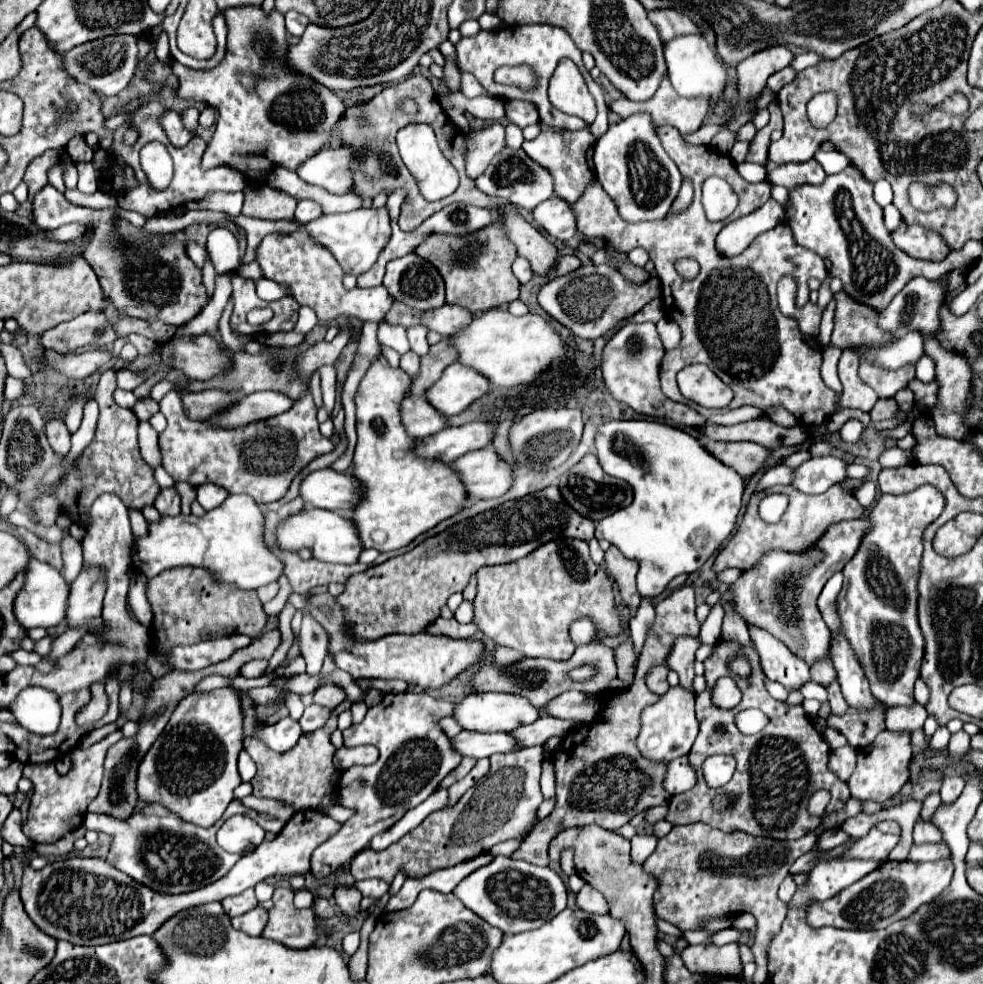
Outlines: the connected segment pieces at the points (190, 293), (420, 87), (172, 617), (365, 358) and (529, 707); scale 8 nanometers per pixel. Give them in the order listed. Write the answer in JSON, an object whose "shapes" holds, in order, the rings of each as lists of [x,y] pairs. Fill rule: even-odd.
{"shapes":[[[[52,185],[44,187],[34,197],[32,213],[34,221],[46,231],[54,231],[68,223],[80,223],[86,227],[82,257],[98,275],[104,297],[114,305],[114,311],[120,317],[162,321],[172,327],[182,327],[184,323],[192,321],[208,303],[208,291],[202,283],[202,271],[186,255],[186,249],[180,241],[162,243],[158,249],[126,245],[120,241],[118,235],[116,209],[92,209],[74,205]]],[[[416,73],[416,75],[410,75],[408,79],[400,81],[400,83],[394,83],[394,85],[388,85],[382,93],[378,93],[372,101],[368,103],[362,103],[362,105],[356,105],[356,107],[348,107],[346,115],[342,117],[340,121],[340,129],[342,129],[342,143],[344,145],[366,145],[370,149],[370,153],[362,159],[362,161],[354,161],[352,163],[352,171],[354,171],[354,193],[360,195],[360,197],[376,197],[382,189],[388,189],[388,191],[394,191],[396,187],[404,187],[408,191],[408,199],[406,203],[402,205],[402,213],[400,213],[400,227],[402,231],[412,231],[416,229],[420,223],[424,223],[430,215],[434,215],[436,211],[440,211],[442,207],[454,203],[454,201],[462,201],[462,203],[470,203],[470,205],[478,205],[478,207],[486,207],[488,211],[494,213],[494,217],[498,215],[498,209],[504,209],[506,205],[510,205],[510,201],[502,199],[502,197],[496,197],[496,195],[486,195],[482,193],[478,187],[476,187],[476,181],[470,179],[466,175],[466,153],[468,153],[468,147],[466,147],[466,133],[462,129],[458,129],[454,123],[448,121],[444,109],[440,107],[436,95],[434,95],[434,89],[432,89],[432,83]],[[410,99],[416,103],[418,107],[418,113],[404,113],[402,111],[402,103]],[[406,121],[420,121],[420,123],[428,123],[434,133],[436,133],[436,139],[438,139],[438,147],[440,151],[444,153],[444,157],[456,167],[458,175],[460,175],[460,185],[458,189],[450,195],[450,197],[444,197],[444,199],[438,199],[438,201],[426,201],[418,189],[418,183],[414,179],[414,175],[408,171],[408,167],[404,165],[404,161],[400,159],[400,153],[398,153],[398,147],[396,147],[396,133],[398,129],[406,127]]],[[[178,567],[178,571],[164,571],[148,581],[148,601],[154,611],[152,642],[156,647],[146,671],[152,677],[160,677],[172,670],[166,665],[168,649],[178,645],[194,645],[216,637],[228,637],[244,633],[256,637],[268,625],[268,615],[262,609],[256,591],[242,591],[232,583],[218,583],[216,575],[202,567]]],[[[366,321],[364,323],[360,341],[358,341],[358,351],[356,351],[356,357],[354,357],[354,365],[352,365],[348,377],[346,377],[346,383],[342,385],[342,407],[346,411],[344,429],[346,429],[346,437],[348,437],[348,451],[346,451],[344,457],[340,457],[332,465],[332,469],[336,472],[342,473],[346,471],[346,467],[352,461],[352,453],[354,453],[354,445],[356,445],[356,417],[354,417],[356,405],[354,405],[354,395],[356,395],[358,383],[364,377],[364,373],[368,371],[370,363],[376,361],[382,355],[382,345],[376,339],[376,331],[378,331],[378,323],[374,323],[374,321]]],[[[472,693],[464,701],[456,705],[454,719],[468,731],[514,731],[522,725],[530,725],[540,717],[540,711],[528,701],[528,697],[514,695],[514,693]]]]}

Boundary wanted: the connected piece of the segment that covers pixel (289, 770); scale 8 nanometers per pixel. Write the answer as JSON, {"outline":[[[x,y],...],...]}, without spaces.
{"outline":[[[346,699],[346,703],[340,703],[334,713],[332,719],[318,731],[314,733],[304,733],[296,747],[292,747],[290,751],[278,755],[274,751],[266,751],[266,747],[262,747],[262,743],[246,743],[246,751],[252,757],[252,761],[258,767],[256,777],[252,779],[252,787],[254,787],[254,795],[256,797],[266,797],[266,799],[276,799],[280,803],[284,803],[290,809],[316,809],[322,795],[330,791],[330,777],[336,771],[334,767],[334,753],[336,747],[330,743],[330,733],[336,729],[336,715],[342,713],[344,709],[350,709],[350,701]]]}

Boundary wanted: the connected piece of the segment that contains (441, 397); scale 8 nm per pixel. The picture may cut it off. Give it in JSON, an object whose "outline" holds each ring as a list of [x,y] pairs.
{"outline":[[[452,363],[442,379],[428,389],[428,401],[444,415],[452,417],[466,411],[474,401],[490,391],[492,383],[472,367]]]}

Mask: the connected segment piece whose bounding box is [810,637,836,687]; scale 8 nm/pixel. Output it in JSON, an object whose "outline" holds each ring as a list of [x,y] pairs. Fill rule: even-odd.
{"outline":[[[834,637],[830,641],[830,649],[826,653],[826,657],[822,657],[820,661],[816,661],[812,667],[810,667],[810,679],[822,687],[828,687],[834,679],[836,679],[836,669],[834,669],[834,663],[832,663],[832,643],[834,643]]]}

